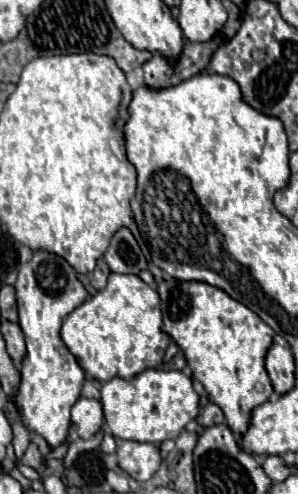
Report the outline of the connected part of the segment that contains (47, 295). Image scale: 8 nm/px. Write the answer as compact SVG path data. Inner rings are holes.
M36 251L34 257L20 267L16 281L18 299L18 323L26 337L26 357L20 367L20 387L16 393L16 411L28 431L42 435L48 447L54 451L68 439L70 409L80 397L84 383L84 371L68 351L60 337L62 321L88 297L84 285L78 281L76 271L58 255Z

